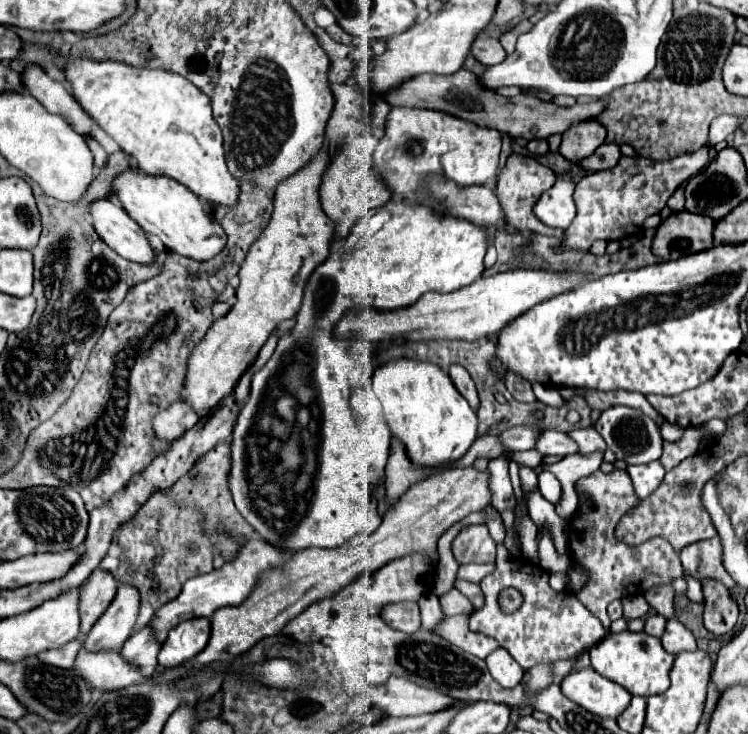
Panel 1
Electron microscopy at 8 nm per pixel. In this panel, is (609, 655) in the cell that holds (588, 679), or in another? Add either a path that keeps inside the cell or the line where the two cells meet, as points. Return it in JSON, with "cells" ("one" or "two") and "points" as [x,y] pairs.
{"cells":"two","points":[[590,666],[599,675],[624,687],[632,696]]}

